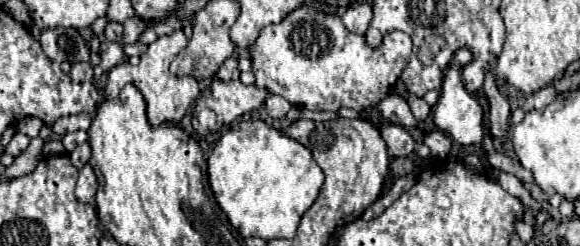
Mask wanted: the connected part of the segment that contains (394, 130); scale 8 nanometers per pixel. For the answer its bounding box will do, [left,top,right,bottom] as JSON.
[381,126,415,158]

